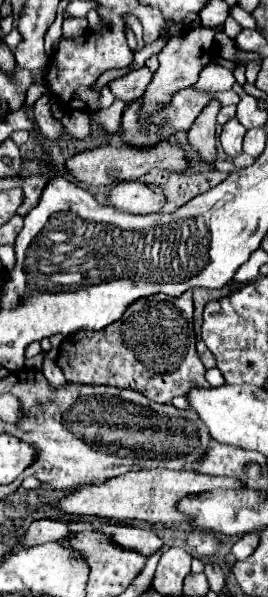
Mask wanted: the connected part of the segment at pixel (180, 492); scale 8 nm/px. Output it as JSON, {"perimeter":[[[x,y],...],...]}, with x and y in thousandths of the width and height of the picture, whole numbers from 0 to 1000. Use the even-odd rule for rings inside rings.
{"perimeter":[[[567,784],[567,787],[515,787],[478,791],[433,801],[410,801],[388,811],[351,811],[328,817],[291,817],[261,831],[216,841],[216,851],[261,861],[358,861],[433,871],[537,871],[560,878],[590,874],[701,874],[701,864],[664,854],[664,841],[687,831],[709,827],[754,827],[784,821],[903,821],[918,811],[888,801],[821,801],[821,797],[776,797],[724,787],[612,787],[612,784]]]}

